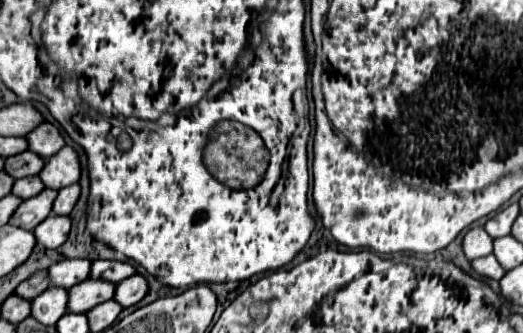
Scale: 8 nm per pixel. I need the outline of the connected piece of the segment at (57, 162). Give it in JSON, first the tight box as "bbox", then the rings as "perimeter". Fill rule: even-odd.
{"bbox":[38,146,80,190],"perimeter":[[[64,146],[60,152],[56,152],[46,160],[38,176],[46,188],[54,188],[54,190],[76,184],[80,178],[80,164],[76,152],[70,146]]]}

